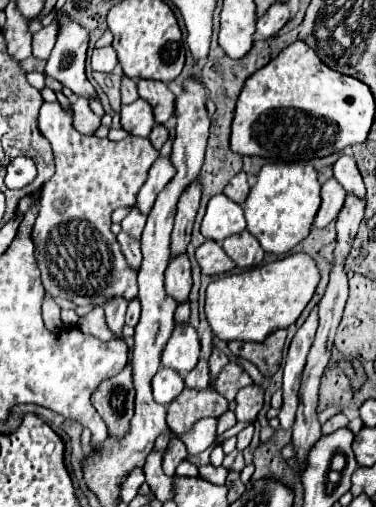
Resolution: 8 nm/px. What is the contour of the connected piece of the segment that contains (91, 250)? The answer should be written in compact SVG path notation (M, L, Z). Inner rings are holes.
M43 102L38 115L38 128L51 142L55 154L55 176L41 188L39 216L33 224L33 244L37 254L37 264L41 270L43 288L51 296L61 296L77 306L97 304L101 306L111 294L123 294L127 300L137 296L137 272L127 266L121 254L117 236L109 230L111 212L117 206L133 206L139 186L145 182L151 164L157 160L159 152L153 148L149 138L129 136L121 142L111 142L109 138L83 136L73 126L73 108L63 108L59 102Z

